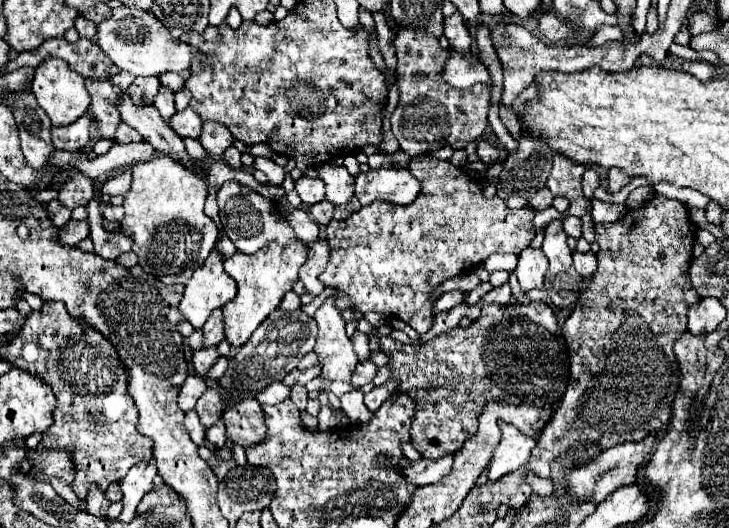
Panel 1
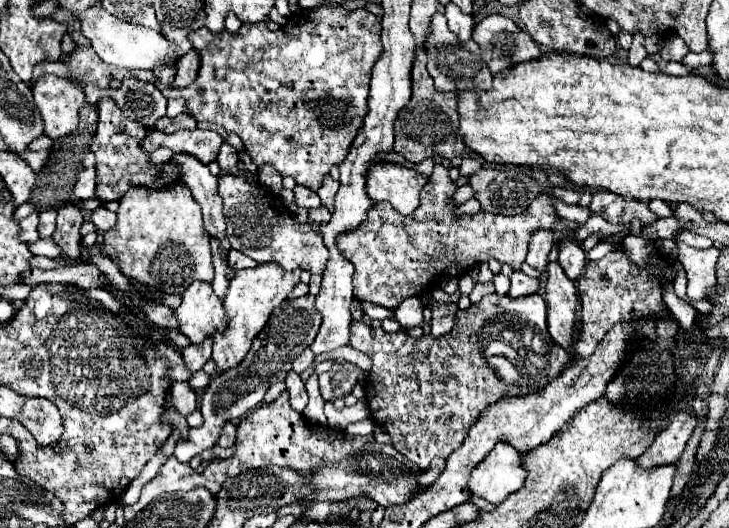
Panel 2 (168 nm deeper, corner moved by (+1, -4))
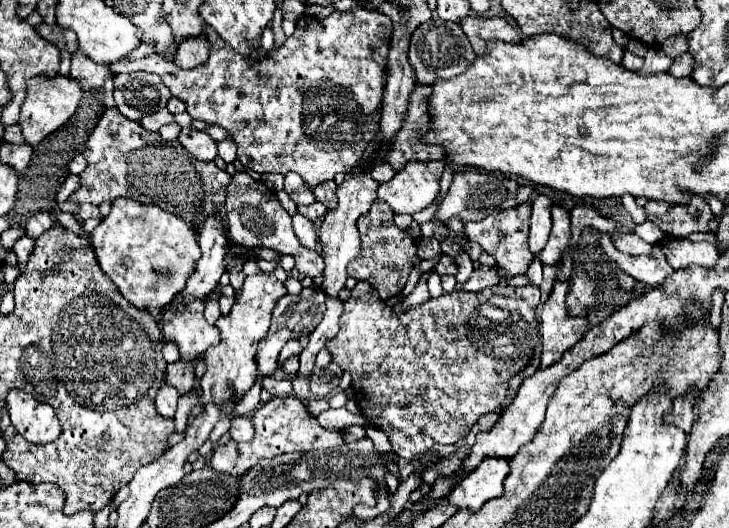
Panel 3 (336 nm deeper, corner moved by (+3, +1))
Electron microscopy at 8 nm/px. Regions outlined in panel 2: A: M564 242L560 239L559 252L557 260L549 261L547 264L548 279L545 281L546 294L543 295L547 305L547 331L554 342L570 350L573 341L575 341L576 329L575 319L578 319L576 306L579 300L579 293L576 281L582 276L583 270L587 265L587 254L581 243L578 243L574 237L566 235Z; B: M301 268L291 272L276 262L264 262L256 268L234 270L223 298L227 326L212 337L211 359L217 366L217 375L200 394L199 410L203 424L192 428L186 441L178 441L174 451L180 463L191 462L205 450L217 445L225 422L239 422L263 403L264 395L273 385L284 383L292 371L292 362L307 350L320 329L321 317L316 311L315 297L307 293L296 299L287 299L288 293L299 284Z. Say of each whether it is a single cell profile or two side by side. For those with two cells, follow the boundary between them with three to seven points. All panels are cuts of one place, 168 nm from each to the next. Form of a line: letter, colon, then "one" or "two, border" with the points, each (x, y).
A: two, border (557, 260), (564, 273), (575, 282)
B: two, border (286, 298), (269, 315), (268, 320), (251, 342), (247, 354), (232, 368), (217, 373)

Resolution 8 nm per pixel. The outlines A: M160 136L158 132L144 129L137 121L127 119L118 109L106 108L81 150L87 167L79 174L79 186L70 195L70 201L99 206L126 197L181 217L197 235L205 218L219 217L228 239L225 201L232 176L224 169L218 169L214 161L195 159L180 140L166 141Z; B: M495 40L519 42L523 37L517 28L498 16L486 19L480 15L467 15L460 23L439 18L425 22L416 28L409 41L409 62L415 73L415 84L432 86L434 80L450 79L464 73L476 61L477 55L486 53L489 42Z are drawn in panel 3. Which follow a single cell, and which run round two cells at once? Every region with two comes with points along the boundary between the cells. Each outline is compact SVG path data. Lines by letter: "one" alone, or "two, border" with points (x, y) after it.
A: one
B: two, border (459, 23), (459, 27), (471, 48), (477, 54)

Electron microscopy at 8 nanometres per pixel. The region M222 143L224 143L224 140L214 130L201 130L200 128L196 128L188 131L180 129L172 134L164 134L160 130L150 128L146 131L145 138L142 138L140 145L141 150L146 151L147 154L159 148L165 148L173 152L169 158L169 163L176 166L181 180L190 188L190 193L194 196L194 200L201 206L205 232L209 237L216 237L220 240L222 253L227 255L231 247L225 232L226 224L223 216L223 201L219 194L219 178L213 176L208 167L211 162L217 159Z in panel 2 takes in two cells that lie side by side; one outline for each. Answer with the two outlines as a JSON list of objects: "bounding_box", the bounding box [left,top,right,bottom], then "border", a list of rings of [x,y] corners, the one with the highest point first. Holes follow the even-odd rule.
[{"bounding_box":[140,128,224,165],"border":[[[150,128],[146,131],[145,138],[142,138],[140,145],[141,150],[146,151],[147,154],[159,148],[165,148],[173,153],[190,154],[202,164],[209,165],[217,159],[222,143],[224,140],[214,130],[180,129],[172,134],[164,134],[160,130]]]},{"bounding_box":[169,152,231,253],"border":[[[182,152],[173,153],[169,158],[178,169],[181,180],[190,188],[194,200],[201,206],[203,226],[209,237],[220,240],[222,253],[231,250],[226,236],[226,224],[223,216],[223,201],[219,194],[219,178],[213,176],[208,165],[202,164],[194,156]]]}]

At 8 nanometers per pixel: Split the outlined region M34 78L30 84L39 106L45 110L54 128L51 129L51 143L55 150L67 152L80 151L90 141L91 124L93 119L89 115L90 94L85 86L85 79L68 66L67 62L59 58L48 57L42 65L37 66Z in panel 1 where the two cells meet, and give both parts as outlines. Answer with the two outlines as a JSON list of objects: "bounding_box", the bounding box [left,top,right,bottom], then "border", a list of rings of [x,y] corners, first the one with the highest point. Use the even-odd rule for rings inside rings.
[{"bounding_box":[30,57,90,127],"border":[[[48,57],[37,66],[30,84],[39,106],[45,110],[54,127],[68,126],[86,114],[89,114],[90,94],[85,86],[85,79],[59,58]]]},{"bounding_box":[51,114,93,152],"border":[[[89,114],[81,116],[68,126],[54,127],[51,129],[51,143],[55,150],[66,150],[67,152],[80,151],[90,141],[91,124],[93,119]]]}]

